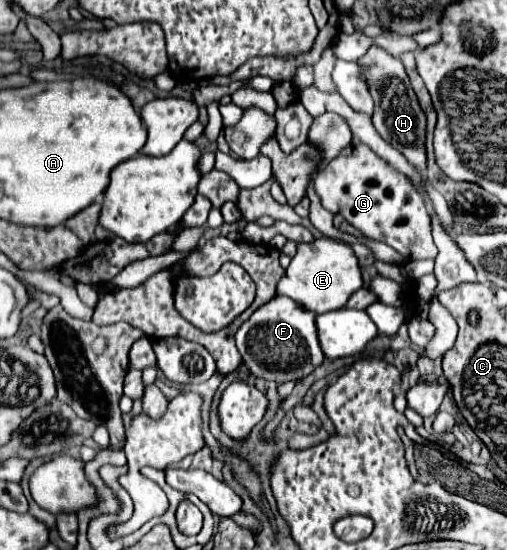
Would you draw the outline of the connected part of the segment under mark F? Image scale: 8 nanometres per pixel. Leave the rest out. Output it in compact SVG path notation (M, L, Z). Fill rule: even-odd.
M282 295L258 307L236 333L236 347L244 359L244 365L256 377L276 383L300 381L308 377L324 361L324 353L320 349L316 335L314 317L316 313L304 309L294 299Z

